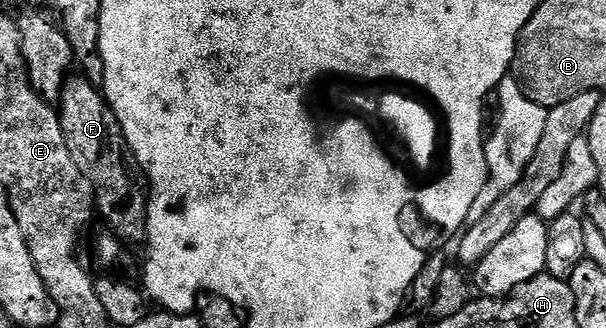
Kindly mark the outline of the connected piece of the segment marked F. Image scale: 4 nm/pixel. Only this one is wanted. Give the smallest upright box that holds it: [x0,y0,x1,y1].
[59,74,149,245]

